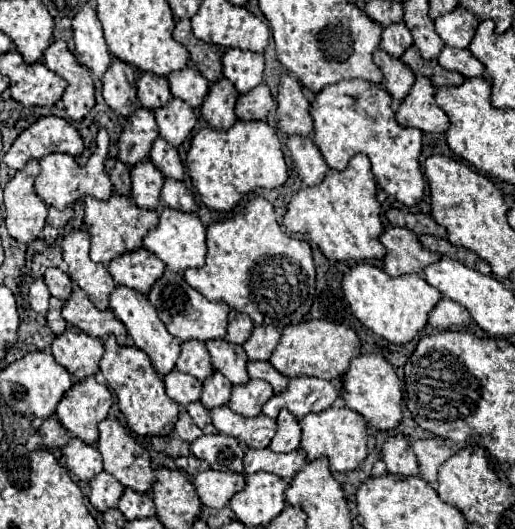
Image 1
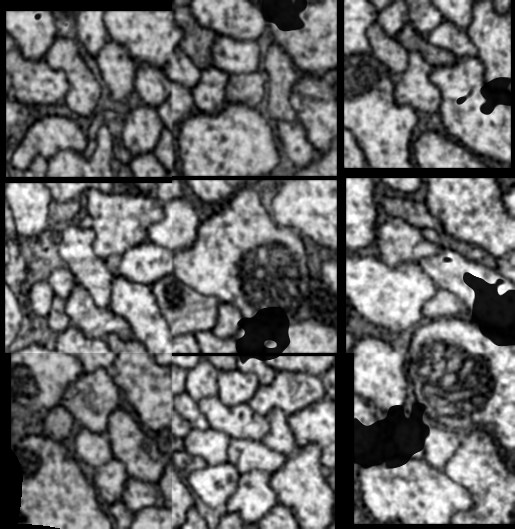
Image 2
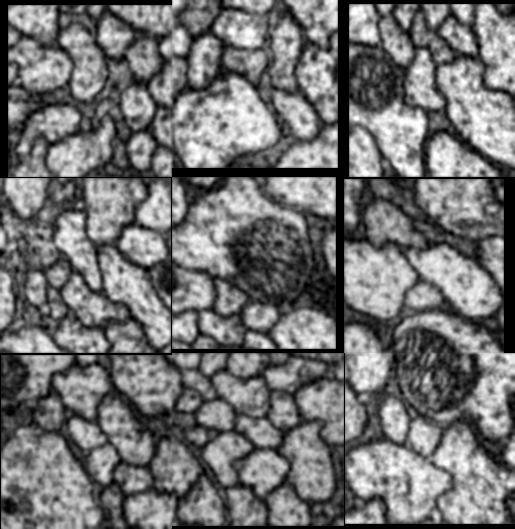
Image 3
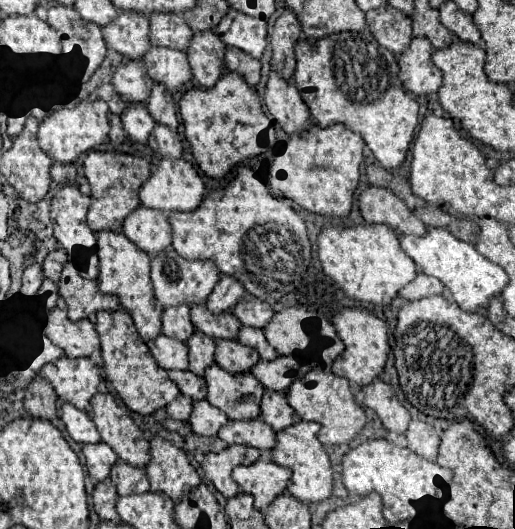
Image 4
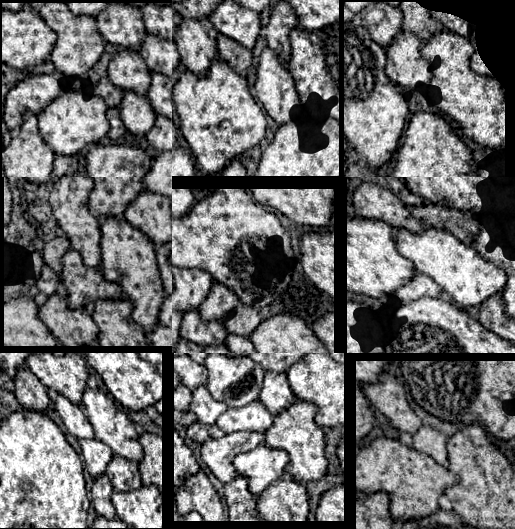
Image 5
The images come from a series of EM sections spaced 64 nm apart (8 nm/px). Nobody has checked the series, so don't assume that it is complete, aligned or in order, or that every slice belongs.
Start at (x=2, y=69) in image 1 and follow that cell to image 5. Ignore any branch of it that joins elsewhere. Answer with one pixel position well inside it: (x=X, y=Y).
(x=22, y=40)

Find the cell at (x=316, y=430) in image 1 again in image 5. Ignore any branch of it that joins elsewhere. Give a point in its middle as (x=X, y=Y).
(x=318, y=379)

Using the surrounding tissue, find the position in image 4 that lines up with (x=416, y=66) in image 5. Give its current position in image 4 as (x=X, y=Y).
(x=426, y=67)

